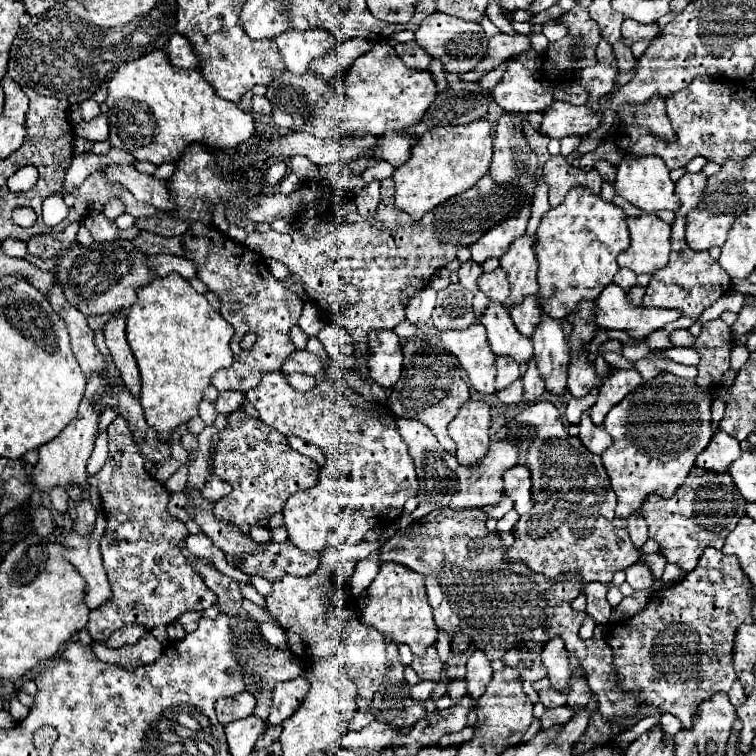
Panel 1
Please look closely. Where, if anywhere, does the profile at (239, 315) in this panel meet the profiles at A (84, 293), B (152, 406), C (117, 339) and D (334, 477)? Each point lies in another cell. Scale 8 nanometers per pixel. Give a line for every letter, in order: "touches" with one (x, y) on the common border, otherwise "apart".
A: touches (140, 248)
B: touches (230, 345)
C: apart
D: touches (261, 377)

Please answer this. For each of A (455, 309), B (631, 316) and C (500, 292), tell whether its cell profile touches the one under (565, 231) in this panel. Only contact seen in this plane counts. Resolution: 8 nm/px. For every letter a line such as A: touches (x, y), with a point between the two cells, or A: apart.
A: apart
B: touches (601, 291)
C: apart

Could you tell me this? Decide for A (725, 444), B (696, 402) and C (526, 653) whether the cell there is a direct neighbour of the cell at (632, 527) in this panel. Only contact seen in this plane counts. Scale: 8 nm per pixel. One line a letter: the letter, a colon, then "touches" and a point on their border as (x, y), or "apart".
A: apart
B: touches (628, 516)
C: apart

